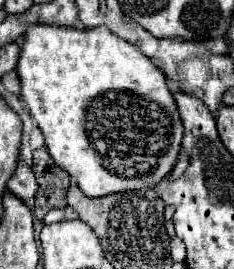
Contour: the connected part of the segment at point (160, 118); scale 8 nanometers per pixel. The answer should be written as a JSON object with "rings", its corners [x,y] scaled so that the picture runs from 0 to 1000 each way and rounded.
{"rings":[[[137,89],[111,119],[68,260],[94,305],[85,357],[162,454],[222,595],[282,625],[368,729],[427,736],[658,699],[735,639],[786,506],[778,439],[709,320],[709,283],[573,164],[487,134],[444,97],[316,112],[291,97]]]}

